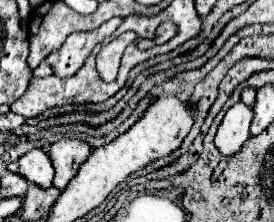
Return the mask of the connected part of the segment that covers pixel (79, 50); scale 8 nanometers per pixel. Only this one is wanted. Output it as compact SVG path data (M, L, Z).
M112 18L112 20L104 22L100 28L92 30L92 32L74 32L74 34L70 34L68 40L58 50L60 58L54 66L54 74L60 76L60 78L72 76L78 68L82 68L82 64L90 56L92 48L98 42L102 42L104 38L108 38L120 24L122 24L120 18Z

